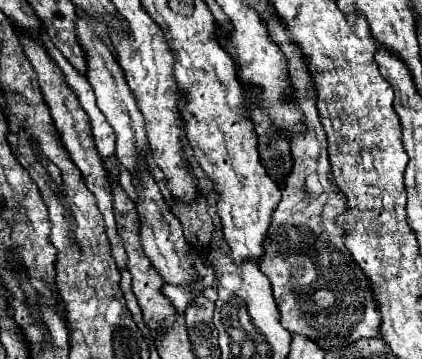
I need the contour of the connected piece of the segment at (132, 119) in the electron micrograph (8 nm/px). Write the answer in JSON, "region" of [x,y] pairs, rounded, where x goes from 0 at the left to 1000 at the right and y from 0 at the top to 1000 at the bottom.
{"region":[[[185,45],[185,95],[194,123],[204,123],[204,145],[213,145],[213,223],[209,228],[223,245],[230,295],[275,368],[275,440],[308,474],[318,468],[318,412],[336,412],[336,429],[346,435],[346,368],[336,362],[336,318],[327,312],[327,295],[318,290],[318,262],[308,256],[289,212],[289,189],[275,173],[265,139],[256,134],[246,111],[227,106],[232,95],[218,61],[199,45]]]}

